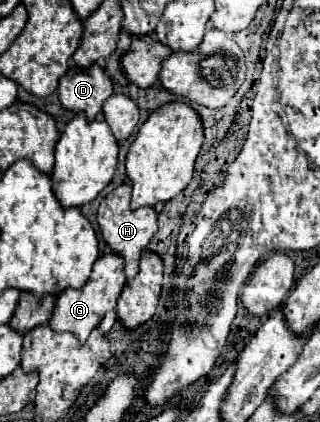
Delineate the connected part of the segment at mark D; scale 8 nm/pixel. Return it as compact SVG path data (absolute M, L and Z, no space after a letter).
M94 63L88 69L72 67L60 79L58 97L64 109L86 113L88 121L94 121L102 113L102 103L112 95L112 81L108 75Z

